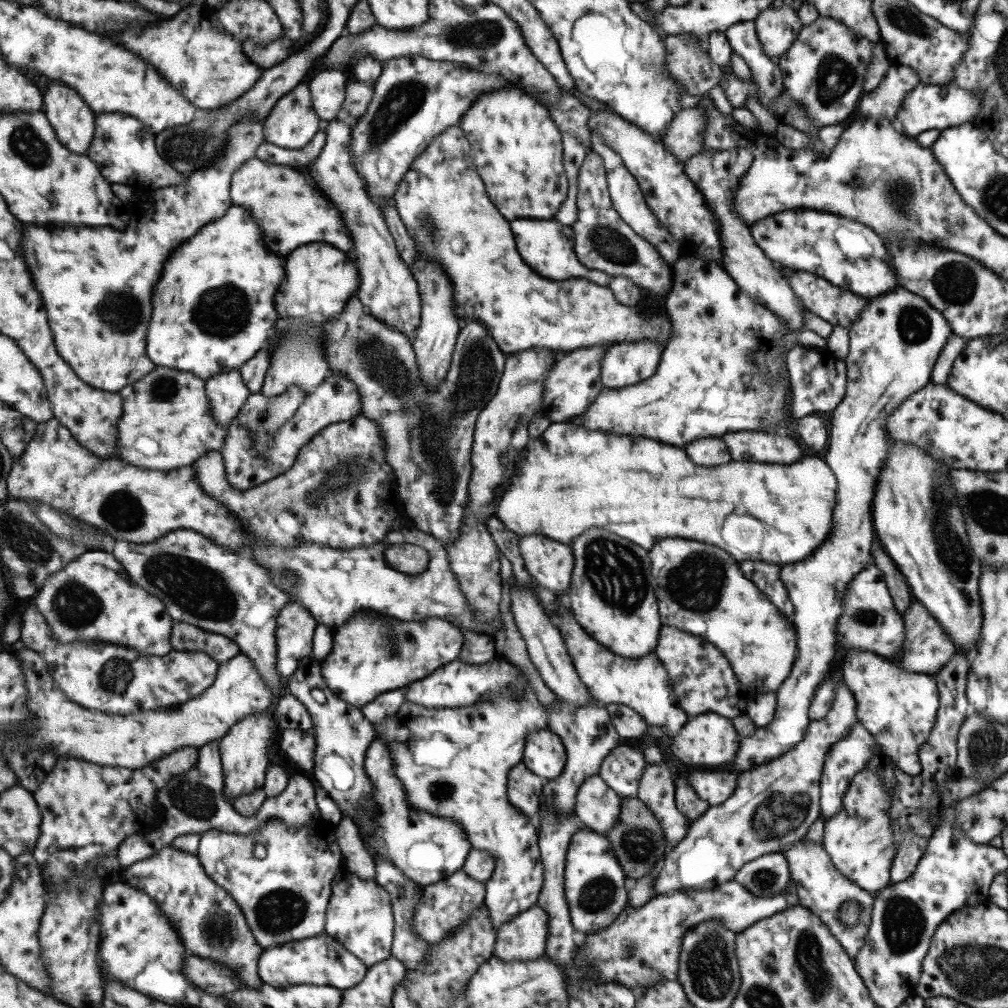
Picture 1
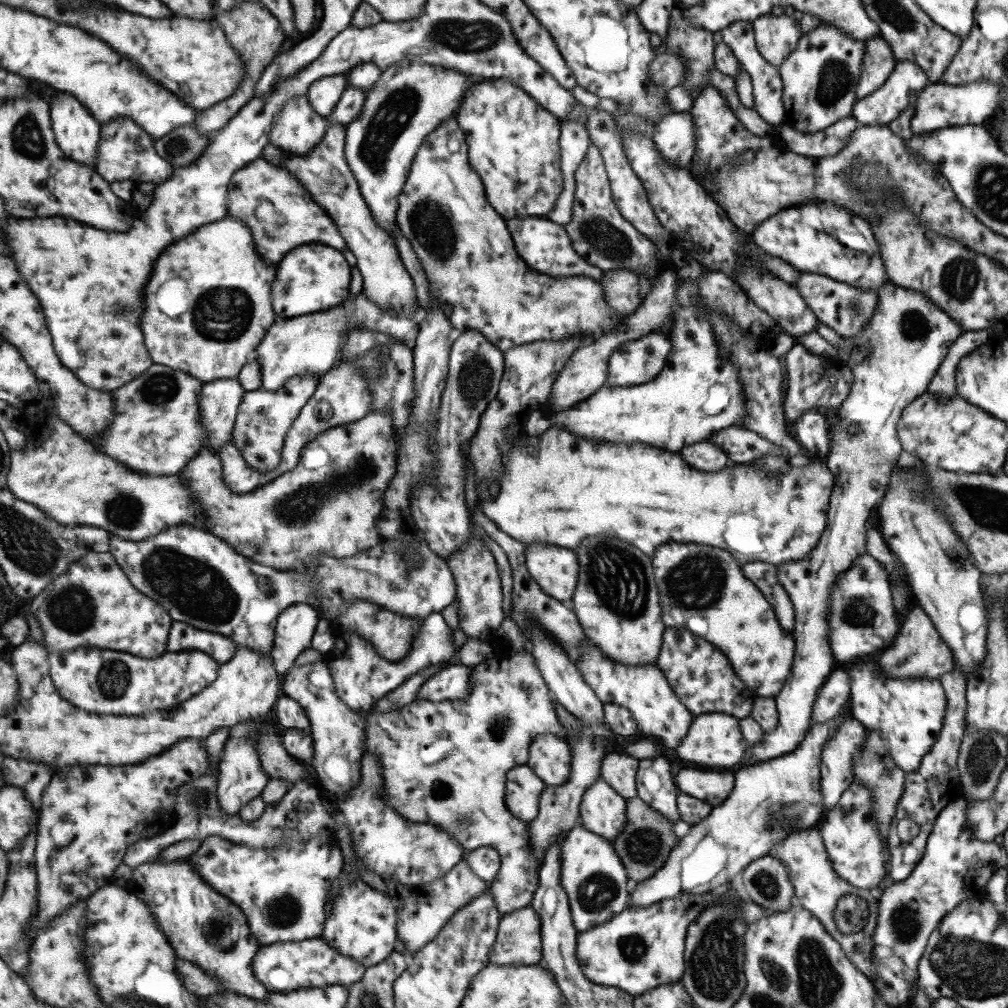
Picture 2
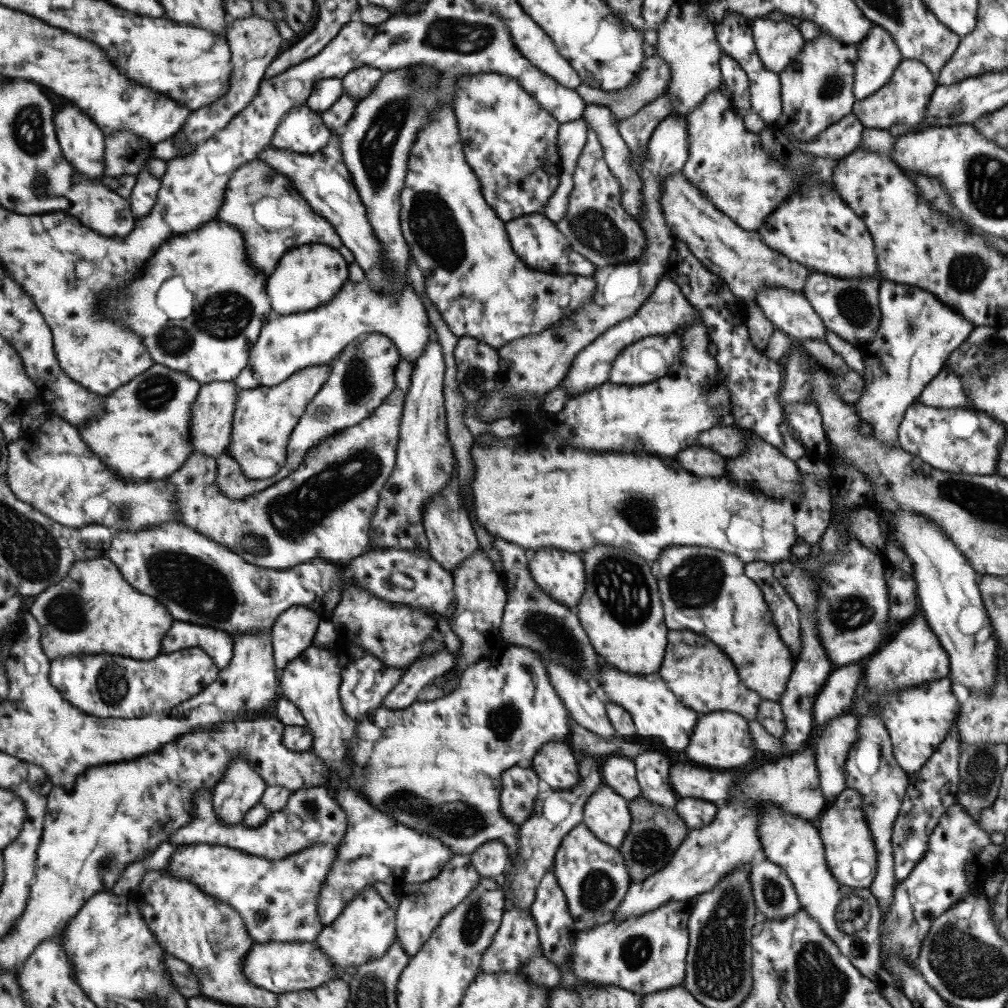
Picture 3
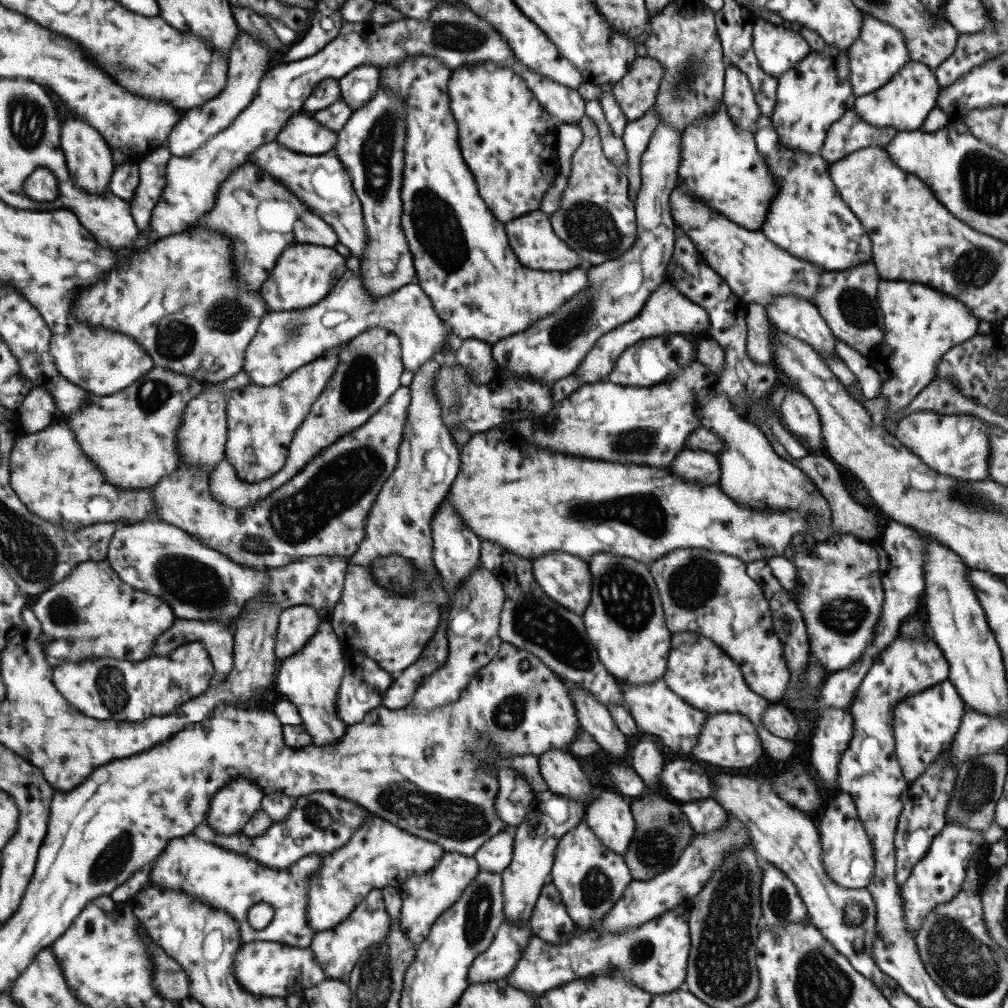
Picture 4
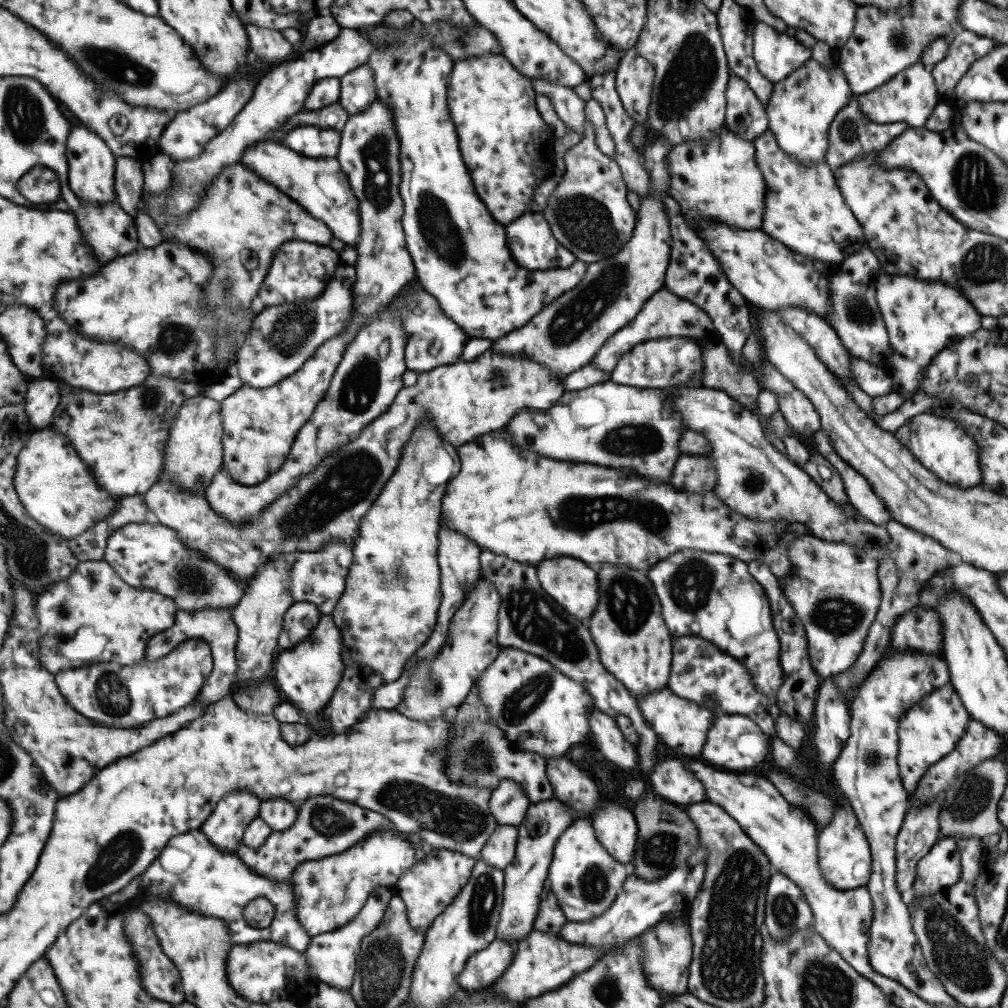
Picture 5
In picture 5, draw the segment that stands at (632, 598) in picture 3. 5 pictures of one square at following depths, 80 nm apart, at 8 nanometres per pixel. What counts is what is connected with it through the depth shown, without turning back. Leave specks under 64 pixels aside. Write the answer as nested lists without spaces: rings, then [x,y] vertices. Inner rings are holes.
[[[604,562],[596,574],[598,601],[589,618],[588,631],[604,669],[632,696],[647,696],[665,688],[669,678],[673,636],[660,615],[660,604],[646,573],[622,564]]]

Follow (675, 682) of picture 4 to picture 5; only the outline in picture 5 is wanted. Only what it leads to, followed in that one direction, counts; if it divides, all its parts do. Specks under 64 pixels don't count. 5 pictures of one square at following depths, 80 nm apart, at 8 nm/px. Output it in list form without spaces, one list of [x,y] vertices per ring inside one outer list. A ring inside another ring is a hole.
[[[697,636],[675,637],[671,646],[672,657],[666,686],[673,694],[703,705],[712,712],[713,718],[718,715],[741,714],[755,722],[763,734],[775,737],[775,719],[780,715],[776,696],[759,692],[749,671],[745,672],[745,667],[738,660]]]

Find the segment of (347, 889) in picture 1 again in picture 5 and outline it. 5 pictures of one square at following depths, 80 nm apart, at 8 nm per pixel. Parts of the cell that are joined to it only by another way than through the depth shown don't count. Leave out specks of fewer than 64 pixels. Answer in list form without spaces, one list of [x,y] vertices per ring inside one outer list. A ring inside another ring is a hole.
[[[378,886],[373,889],[364,902],[360,912],[340,929],[318,934],[312,937],[312,944],[306,950],[309,966],[312,966],[312,973],[316,976],[317,982],[324,982],[329,986],[335,986],[348,991],[350,989],[353,973],[356,969],[356,956],[360,950],[360,940],[376,928],[377,923],[383,916],[385,907],[392,899],[394,891],[392,888]]]

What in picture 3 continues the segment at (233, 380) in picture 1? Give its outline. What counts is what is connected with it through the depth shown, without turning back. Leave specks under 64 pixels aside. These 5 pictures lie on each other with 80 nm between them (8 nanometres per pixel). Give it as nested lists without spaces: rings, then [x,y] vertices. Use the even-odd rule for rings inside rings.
[[[216,381],[202,385],[200,396],[197,397],[192,406],[192,445],[194,452],[201,452],[218,459],[228,450],[232,441],[237,397],[239,397],[239,386],[233,381]]]

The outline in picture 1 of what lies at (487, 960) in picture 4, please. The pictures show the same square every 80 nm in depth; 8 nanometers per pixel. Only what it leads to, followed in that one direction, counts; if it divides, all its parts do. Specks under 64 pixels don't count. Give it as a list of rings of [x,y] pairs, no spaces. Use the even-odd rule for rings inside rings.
[[[534,904],[496,930],[492,956],[517,962],[539,958],[544,956],[546,936],[546,912]]]

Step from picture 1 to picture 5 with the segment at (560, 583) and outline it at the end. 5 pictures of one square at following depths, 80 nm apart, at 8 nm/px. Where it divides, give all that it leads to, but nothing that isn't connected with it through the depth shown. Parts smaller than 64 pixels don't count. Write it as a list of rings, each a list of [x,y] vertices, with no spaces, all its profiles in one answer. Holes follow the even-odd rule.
[[[553,557],[539,562],[535,570],[541,588],[550,598],[574,617],[590,618],[598,601],[598,582],[594,569],[575,558]]]

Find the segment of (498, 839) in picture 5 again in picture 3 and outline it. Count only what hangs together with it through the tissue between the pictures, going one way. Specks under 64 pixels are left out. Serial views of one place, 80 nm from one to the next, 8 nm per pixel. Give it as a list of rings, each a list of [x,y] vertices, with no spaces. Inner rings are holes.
[[[489,841],[478,846],[469,858],[480,877],[500,879],[510,866],[507,851],[501,841]]]

